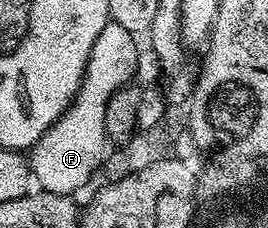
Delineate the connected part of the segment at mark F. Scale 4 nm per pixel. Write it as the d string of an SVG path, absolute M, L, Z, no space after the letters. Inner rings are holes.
M109 20L98 34L86 72L68 111L43 134L30 151L30 169L35 185L46 194L75 195L104 165L110 139L104 129L107 102L133 81L137 39L122 24Z

